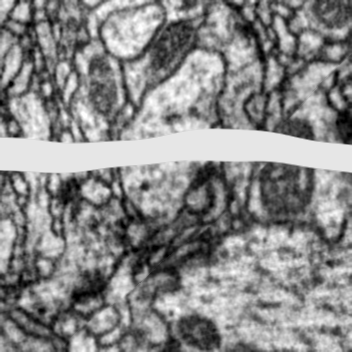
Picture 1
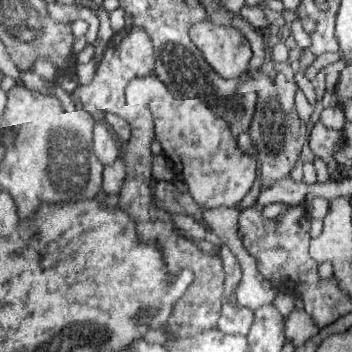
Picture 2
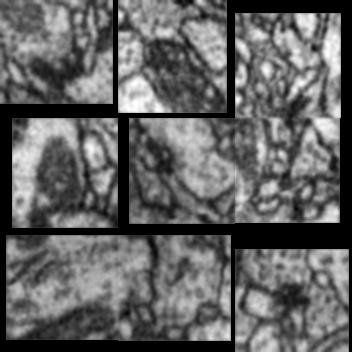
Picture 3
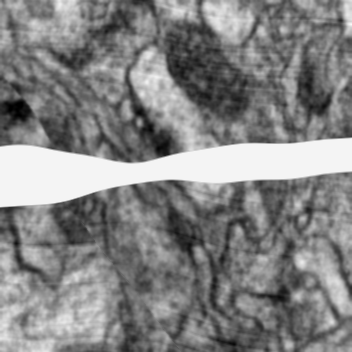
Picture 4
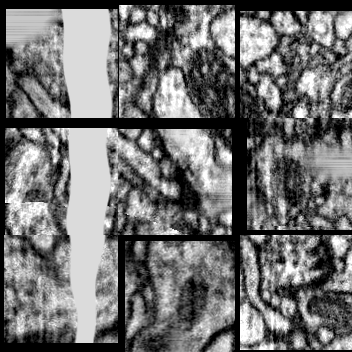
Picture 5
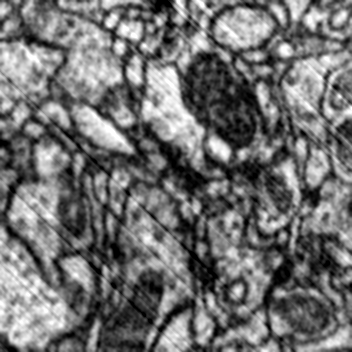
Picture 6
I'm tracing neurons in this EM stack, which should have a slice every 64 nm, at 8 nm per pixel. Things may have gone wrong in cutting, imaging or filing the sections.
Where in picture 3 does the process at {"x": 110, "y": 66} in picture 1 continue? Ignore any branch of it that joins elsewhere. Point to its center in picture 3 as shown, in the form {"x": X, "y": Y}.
{"x": 242, "y": 139}

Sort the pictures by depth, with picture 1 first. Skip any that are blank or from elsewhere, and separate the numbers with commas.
1, 2, 3, 4, 5, 6

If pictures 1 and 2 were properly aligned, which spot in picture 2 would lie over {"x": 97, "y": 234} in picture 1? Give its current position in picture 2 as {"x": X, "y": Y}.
{"x": 276, "y": 233}

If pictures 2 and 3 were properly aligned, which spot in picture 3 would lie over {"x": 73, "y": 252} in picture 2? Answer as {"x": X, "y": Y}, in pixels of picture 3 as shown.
{"x": 54, "y": 246}

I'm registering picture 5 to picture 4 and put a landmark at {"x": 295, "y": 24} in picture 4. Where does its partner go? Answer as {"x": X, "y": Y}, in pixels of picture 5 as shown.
{"x": 311, "y": 57}

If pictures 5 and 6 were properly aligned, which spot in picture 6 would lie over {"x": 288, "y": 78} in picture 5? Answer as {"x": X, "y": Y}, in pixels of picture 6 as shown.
{"x": 282, "y": 70}

